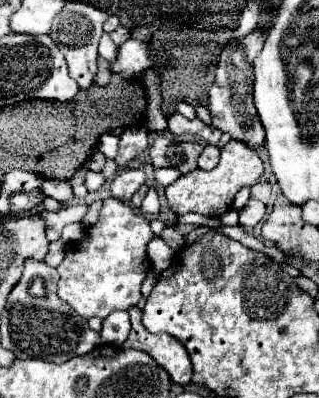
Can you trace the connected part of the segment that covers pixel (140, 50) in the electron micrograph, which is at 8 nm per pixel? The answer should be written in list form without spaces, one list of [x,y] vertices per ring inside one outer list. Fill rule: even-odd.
[[[128,39],[126,43],[122,43],[118,47],[116,59],[110,64],[110,69],[114,73],[122,73],[126,75],[126,79],[140,75],[144,69],[148,69],[152,65],[150,53],[146,49],[146,45],[138,39]]]

